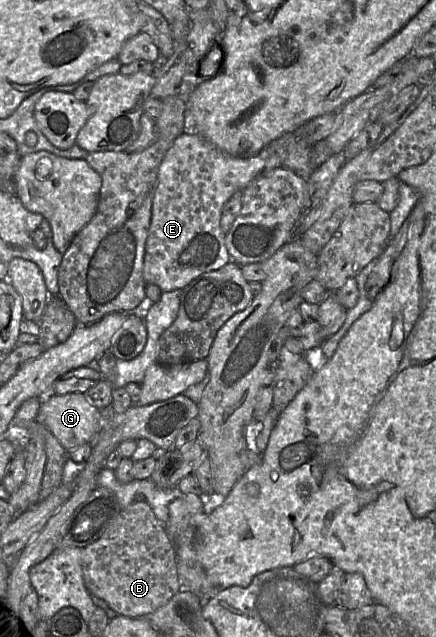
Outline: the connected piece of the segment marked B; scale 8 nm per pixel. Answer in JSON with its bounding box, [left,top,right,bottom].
[81,501,179,618]

